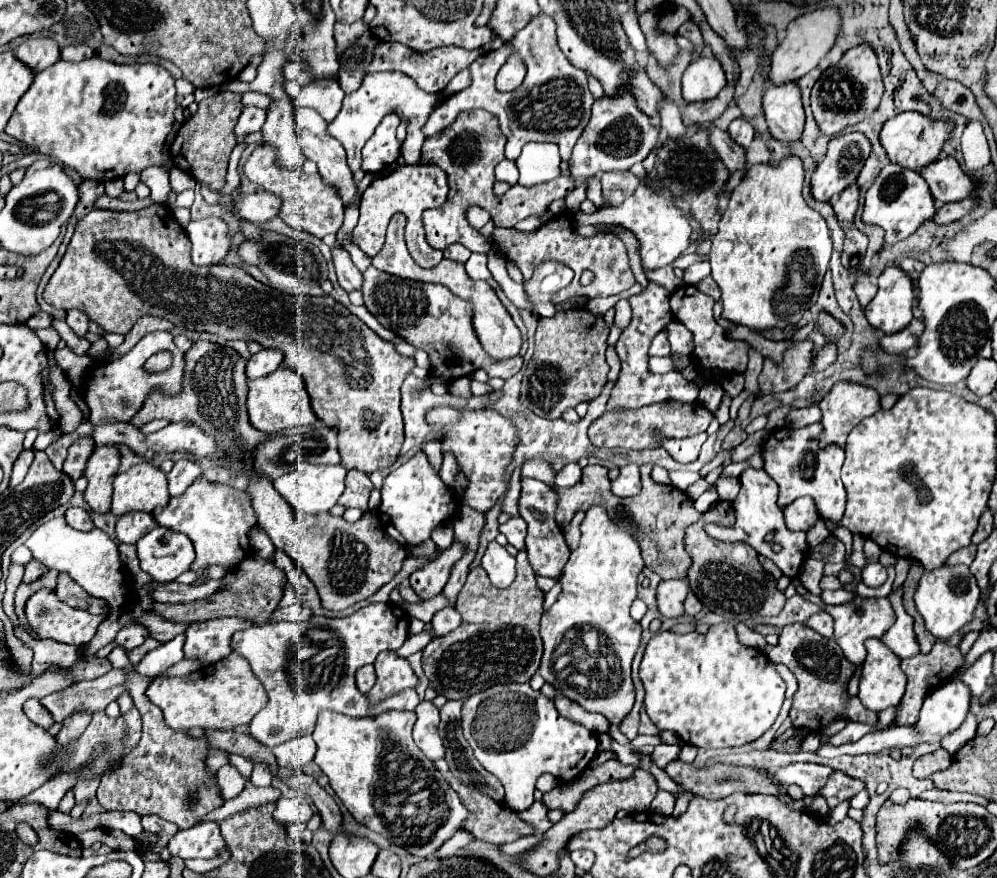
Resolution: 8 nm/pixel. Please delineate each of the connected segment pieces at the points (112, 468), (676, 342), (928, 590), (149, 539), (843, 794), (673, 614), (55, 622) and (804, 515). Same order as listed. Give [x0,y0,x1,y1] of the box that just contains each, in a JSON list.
[[84,444,120,512],[668,322,694,354],[916,566,980,638],[136,526,196,582],[822,772,864,800],[656,580,688,618],[26,590,104,644],[784,496,820,532]]

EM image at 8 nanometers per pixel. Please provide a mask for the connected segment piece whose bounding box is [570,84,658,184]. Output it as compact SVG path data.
M622 84L620 88L616 88L612 96L604 94L592 104L590 122L584 128L580 140L576 142L570 158L570 174L580 184L594 174L610 170L628 170L636 162L642 162L648 156L648 152L656 146L656 142L658 142L656 126L652 126L650 116L646 116L636 106L636 98Z

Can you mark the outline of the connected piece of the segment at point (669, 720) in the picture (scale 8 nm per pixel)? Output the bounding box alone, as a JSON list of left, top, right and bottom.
[639,622,786,750]

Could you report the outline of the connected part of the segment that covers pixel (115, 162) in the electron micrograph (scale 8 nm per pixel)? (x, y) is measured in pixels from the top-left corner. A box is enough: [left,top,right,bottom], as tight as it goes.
[6,56,176,182]

